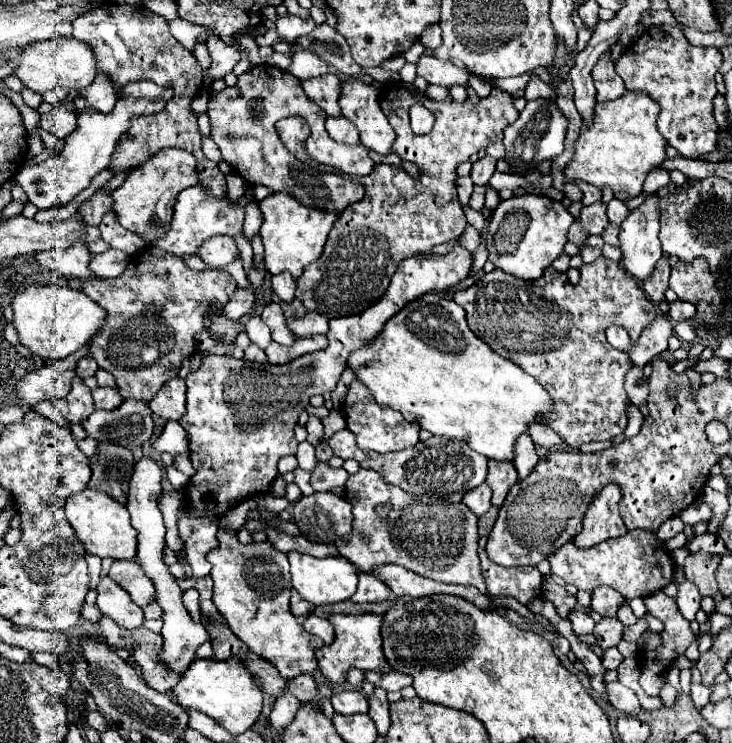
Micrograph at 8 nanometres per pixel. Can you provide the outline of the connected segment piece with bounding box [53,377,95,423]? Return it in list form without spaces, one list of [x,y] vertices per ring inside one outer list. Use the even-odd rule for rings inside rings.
[[[79,377],[71,381],[71,393],[65,399],[53,403],[69,423],[83,423],[95,411],[91,391],[83,385]]]

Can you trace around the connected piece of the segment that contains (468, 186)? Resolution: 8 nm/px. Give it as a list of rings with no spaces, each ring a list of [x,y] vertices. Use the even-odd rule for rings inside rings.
[[[459,177],[459,179],[457,179],[457,193],[459,193],[459,201],[461,201],[463,207],[469,203],[471,191],[473,191],[473,181],[471,181],[471,177]]]

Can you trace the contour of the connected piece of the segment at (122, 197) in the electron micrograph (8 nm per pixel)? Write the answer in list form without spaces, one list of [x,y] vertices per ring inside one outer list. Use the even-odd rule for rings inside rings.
[[[163,149],[145,165],[131,171],[125,177],[123,185],[111,193],[111,209],[117,215],[117,223],[121,227],[131,233],[137,233],[145,243],[153,243],[163,237],[163,233],[167,233],[167,229],[171,227],[171,213],[177,195],[197,183],[197,159],[183,149]]]

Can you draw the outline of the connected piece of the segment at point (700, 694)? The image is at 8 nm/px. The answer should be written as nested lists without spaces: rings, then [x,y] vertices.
[[[691,685],[691,699],[695,703],[697,709],[703,709],[707,703],[709,703],[709,697],[711,697],[711,687],[707,685]]]

